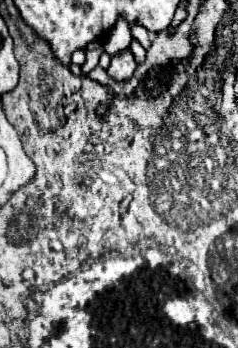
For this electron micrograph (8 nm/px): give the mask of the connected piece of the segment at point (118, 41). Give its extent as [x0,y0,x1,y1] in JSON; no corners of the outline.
[104,17,132,55]

